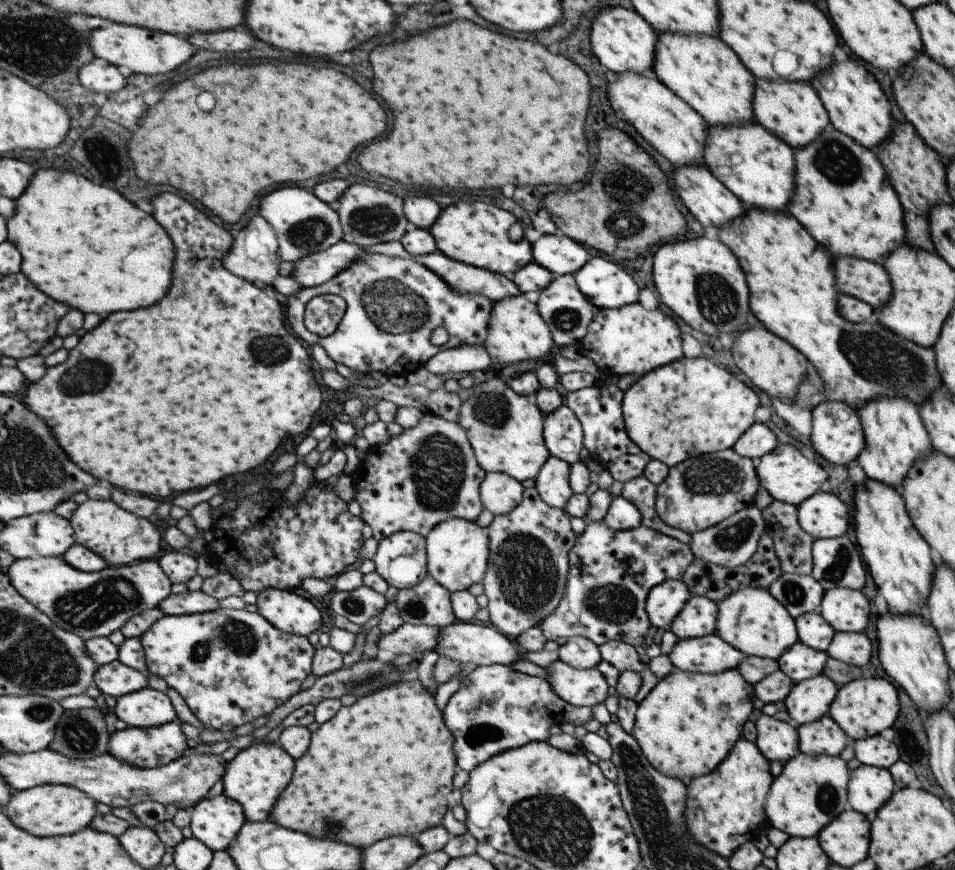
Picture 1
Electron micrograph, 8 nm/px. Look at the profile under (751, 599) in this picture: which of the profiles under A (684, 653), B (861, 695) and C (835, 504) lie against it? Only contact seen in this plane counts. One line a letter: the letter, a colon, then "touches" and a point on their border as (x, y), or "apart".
A: touches (727, 643)
B: apart
C: apart

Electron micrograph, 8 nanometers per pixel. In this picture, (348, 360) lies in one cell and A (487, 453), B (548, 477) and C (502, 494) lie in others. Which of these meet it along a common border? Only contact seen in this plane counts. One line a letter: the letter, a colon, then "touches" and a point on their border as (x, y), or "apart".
A: apart
B: apart
C: apart

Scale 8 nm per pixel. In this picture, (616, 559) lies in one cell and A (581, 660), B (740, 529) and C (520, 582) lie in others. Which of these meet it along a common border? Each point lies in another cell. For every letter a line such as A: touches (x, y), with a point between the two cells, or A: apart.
A: touches (585, 638)
B: touches (690, 551)
C: touches (564, 583)

